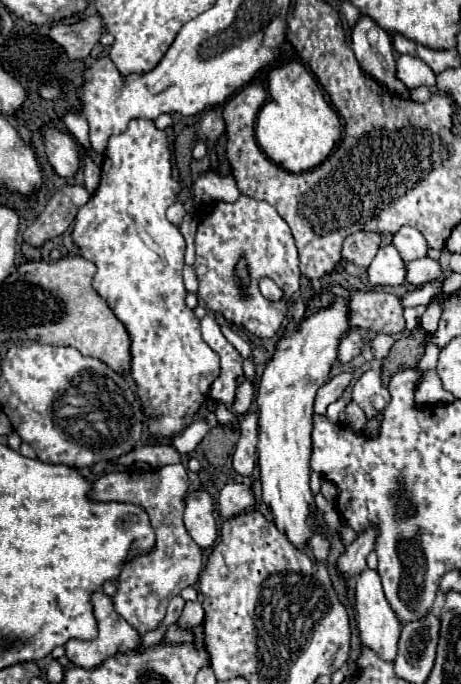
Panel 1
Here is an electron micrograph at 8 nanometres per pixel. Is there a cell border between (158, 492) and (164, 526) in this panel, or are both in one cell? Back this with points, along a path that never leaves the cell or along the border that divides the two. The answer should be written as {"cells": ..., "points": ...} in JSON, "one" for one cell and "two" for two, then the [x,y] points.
{"cells":"one","points":[[165,509]]}

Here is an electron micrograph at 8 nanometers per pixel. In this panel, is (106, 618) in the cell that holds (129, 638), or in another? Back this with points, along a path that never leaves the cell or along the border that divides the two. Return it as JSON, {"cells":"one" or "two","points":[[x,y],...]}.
{"cells":"one","points":[[110,636]]}

